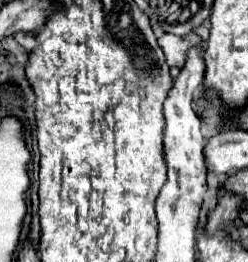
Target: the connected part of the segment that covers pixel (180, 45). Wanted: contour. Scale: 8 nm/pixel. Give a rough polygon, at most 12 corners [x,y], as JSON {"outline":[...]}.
{"outline":[[163,34],[159,46],[169,66],[183,66],[195,34]]}

